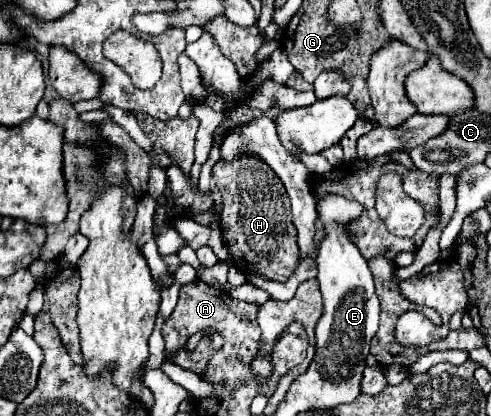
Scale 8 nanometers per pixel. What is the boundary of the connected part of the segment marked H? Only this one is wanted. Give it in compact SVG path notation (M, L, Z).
M248 156L236 158L232 164L218 160L212 168L212 176L222 194L222 240L230 250L234 266L244 274L260 274L274 282L286 282L300 260L296 252L296 228L292 228L290 200L280 178L266 164Z

